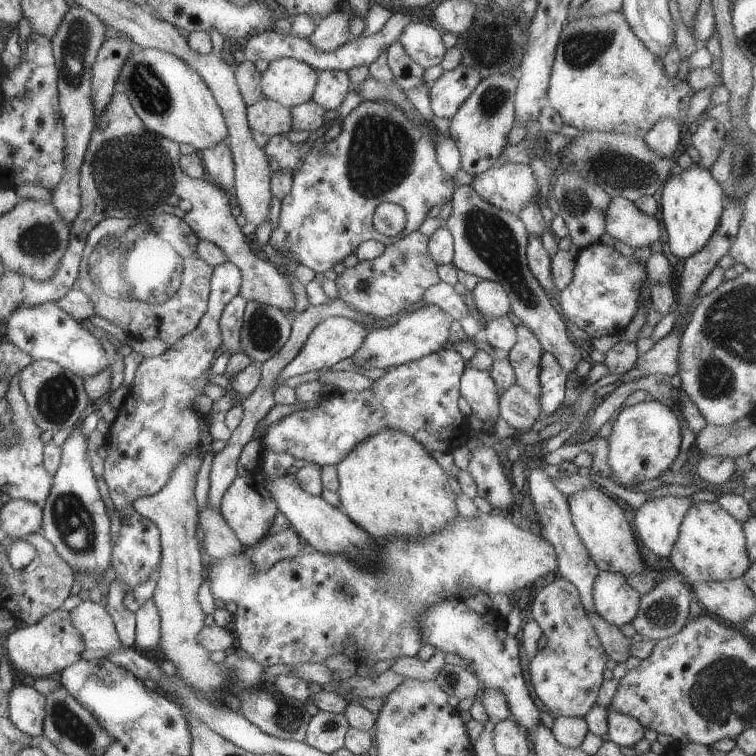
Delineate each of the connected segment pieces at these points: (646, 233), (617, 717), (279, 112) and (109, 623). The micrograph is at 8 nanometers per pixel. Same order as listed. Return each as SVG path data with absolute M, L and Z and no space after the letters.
M611 197L610 206L606 209L606 230L620 243L631 247L650 247L660 240L660 222L654 215L640 210L634 201L624 197Z
M607 708L609 740L620 746L633 746L643 738L645 728L633 716Z
M262 98L247 106L247 121L253 131L269 137L288 134L293 129L292 111L272 99Z
M82 601L70 612L71 621L78 629L86 649L108 652L123 646L114 621L104 605L93 601Z

